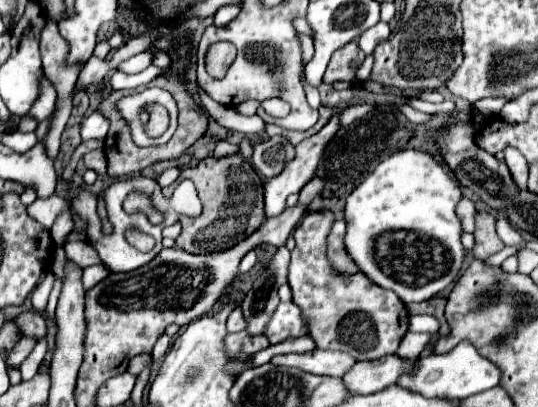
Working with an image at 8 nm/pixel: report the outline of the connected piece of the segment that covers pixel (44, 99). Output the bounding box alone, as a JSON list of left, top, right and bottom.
[30,74,56,120]

